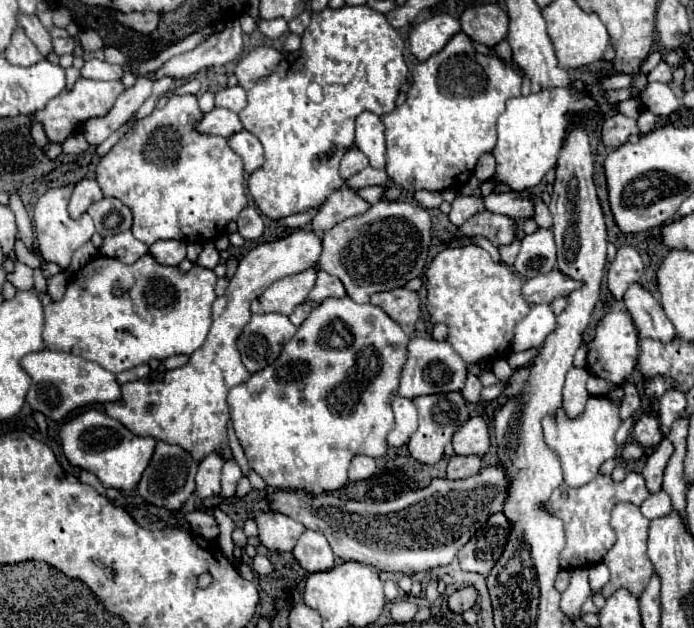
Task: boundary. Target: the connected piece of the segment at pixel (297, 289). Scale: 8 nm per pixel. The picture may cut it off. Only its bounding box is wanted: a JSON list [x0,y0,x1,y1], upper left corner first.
[252,267,318,315]

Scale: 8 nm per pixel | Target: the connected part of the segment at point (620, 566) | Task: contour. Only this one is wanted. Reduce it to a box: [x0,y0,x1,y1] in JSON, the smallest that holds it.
[602,503,654,599]

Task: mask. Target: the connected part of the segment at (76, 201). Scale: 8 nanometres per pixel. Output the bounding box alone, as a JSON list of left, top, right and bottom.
[68,179,104,217]

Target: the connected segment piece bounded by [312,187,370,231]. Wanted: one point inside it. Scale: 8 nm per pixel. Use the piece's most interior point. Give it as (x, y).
(345, 202)

